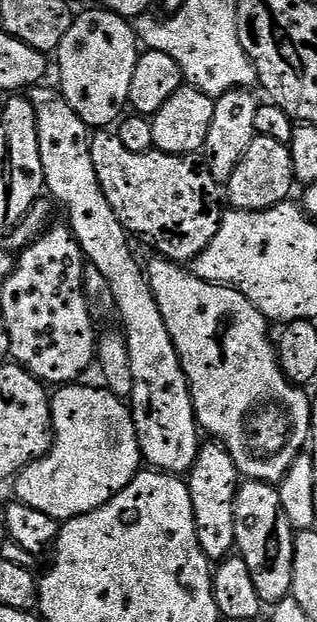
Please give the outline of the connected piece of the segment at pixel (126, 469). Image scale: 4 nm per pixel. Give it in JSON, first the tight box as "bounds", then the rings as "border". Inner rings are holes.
{"bounds":[16,382,143,522],"border":[[[85,382],[66,384],[52,393],[51,403],[53,445],[44,458],[17,473],[16,499],[64,522],[115,498],[137,477],[143,461],[130,405],[108,388],[88,388]]]}

